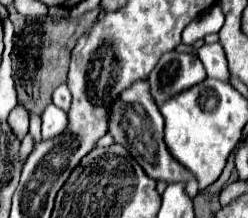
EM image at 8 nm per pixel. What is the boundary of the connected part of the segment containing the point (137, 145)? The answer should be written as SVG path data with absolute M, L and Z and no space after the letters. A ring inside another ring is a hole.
M148 78L136 80L136 84L128 86L112 102L108 118L110 118L108 132L114 136L114 142L128 148L128 152L136 158L136 162L144 168L144 172L148 176L152 176L154 180L164 180L164 182L186 182L188 184L186 186L188 194L192 198L198 194L196 178L184 166L180 166L180 162L172 160L172 154L168 152L168 148L164 144L164 136L162 136L164 120L162 120L162 114L160 114L160 108L156 104L156 100L152 100L152 94L148 92ZM112 114L118 114L118 116L114 118Z

